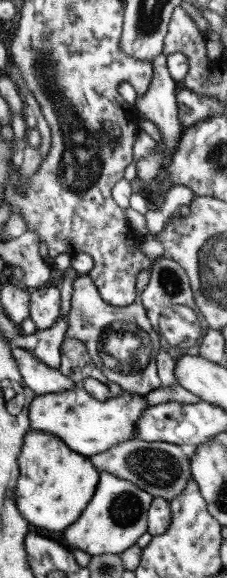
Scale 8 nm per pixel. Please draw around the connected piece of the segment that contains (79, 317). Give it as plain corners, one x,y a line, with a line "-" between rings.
149,271
137,272
135,299
125,307
105,303
87,274
74,275
64,339
78,339
101,373
127,393
148,394
159,387
154,354
159,348
159,335
146,316
139,296
149,279

